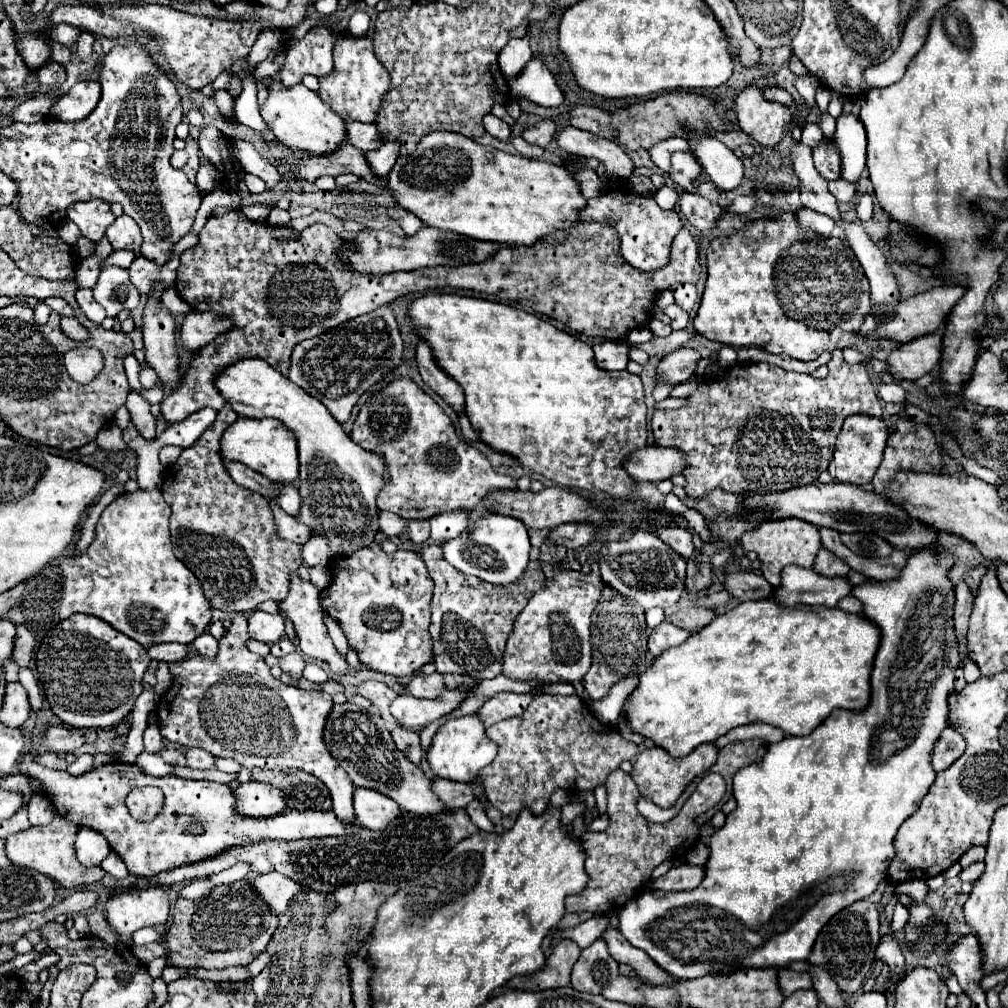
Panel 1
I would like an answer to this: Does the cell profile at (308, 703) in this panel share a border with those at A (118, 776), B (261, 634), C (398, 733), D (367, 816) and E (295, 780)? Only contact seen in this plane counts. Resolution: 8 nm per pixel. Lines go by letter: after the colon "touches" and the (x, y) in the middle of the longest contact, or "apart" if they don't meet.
A: touches (341, 819)
B: touches (246, 628)
C: apart
D: touches (352, 804)
E: touches (303, 771)

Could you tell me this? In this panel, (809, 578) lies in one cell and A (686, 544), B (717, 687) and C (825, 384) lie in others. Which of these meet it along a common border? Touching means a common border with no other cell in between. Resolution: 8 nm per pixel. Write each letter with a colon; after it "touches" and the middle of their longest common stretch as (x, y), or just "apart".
A: apart
B: touches (801, 604)
C: apart

